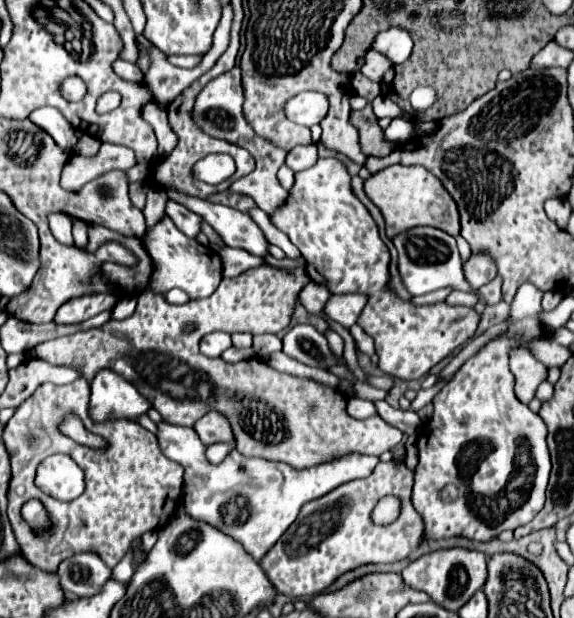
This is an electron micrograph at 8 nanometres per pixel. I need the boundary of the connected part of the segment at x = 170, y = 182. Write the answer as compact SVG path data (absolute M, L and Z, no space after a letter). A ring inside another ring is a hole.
M231 36L229 48L227 48L227 50L223 52L223 56L215 62L215 66L213 66L209 72L205 72L199 80L195 80L189 88L185 88L183 94L179 94L179 96L167 106L167 120L169 120L169 126L171 126L173 132L177 134L179 142L177 142L177 146L173 148L173 152L171 152L169 156L159 158L159 160L155 162L155 166L151 168L151 172L149 172L149 176L147 176L147 184L155 186L155 188L165 188L165 190L181 192L181 194L187 194L187 196L193 196L193 198L209 198L211 194L217 194L217 192L227 190L235 180L239 180L239 178L247 176L249 172L253 172L253 168L255 168L255 160L249 156L247 150L243 150L243 148L239 148L239 146L235 146L235 144L229 144L229 142L225 142L225 140L217 140L217 138L207 136L205 132L197 130L197 126L193 126L193 120L189 120L189 112L193 110L193 98L195 98L195 94L197 94L197 92L199 92L199 90L201 90L211 78L215 78L215 76L219 76L219 74L223 74L223 72L227 72L227 70L231 70L231 68L235 66L237 50L239 50L239 38L237 38L237 36ZM213 152L223 152L223 154L233 156L235 164L237 164L237 172L235 172L231 178L227 178L225 182L217 184L217 186L203 184L203 182L199 182L199 180L195 180L195 178L191 176L191 168L193 168L193 164L195 164L197 160L205 158L207 154L213 154Z

